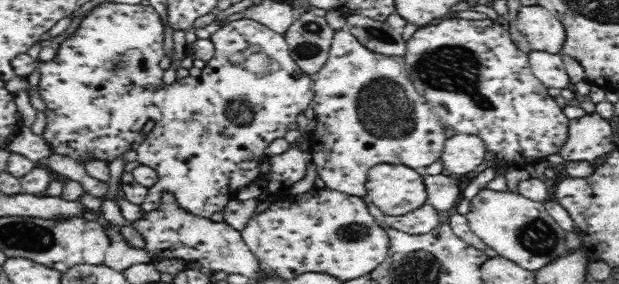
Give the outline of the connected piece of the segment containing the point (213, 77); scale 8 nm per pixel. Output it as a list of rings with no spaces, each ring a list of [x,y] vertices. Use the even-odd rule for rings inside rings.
[[[244,17],[224,21],[223,25],[210,34],[210,40],[214,43],[215,54],[208,66],[202,68],[202,74],[197,78],[188,76],[168,86],[162,118],[154,124],[152,132],[146,134],[135,150],[140,165],[150,167],[158,174],[158,181],[148,188],[148,194],[141,204],[145,212],[156,210],[160,206],[164,192],[174,194],[177,205],[196,216],[208,218],[214,212],[222,211],[235,198],[240,188],[258,181],[266,146],[272,140],[283,137],[288,126],[296,122],[298,114],[303,111],[310,114],[309,103],[314,97],[313,81],[309,75],[300,72],[293,62],[285,35]],[[250,46],[260,47],[259,52],[266,53],[273,59],[274,70],[260,70],[260,74],[256,74],[256,70],[245,68],[244,60],[239,65],[229,60],[233,53],[242,53],[244,59],[248,58],[252,54]]]

